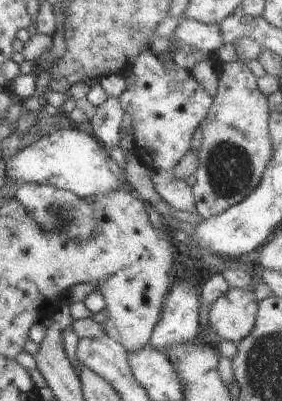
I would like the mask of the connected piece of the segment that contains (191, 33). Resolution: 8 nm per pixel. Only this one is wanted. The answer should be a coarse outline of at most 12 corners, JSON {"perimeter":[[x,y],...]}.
{"perimeter":[[183,19],[174,41],[205,54],[224,44],[218,24]]}

